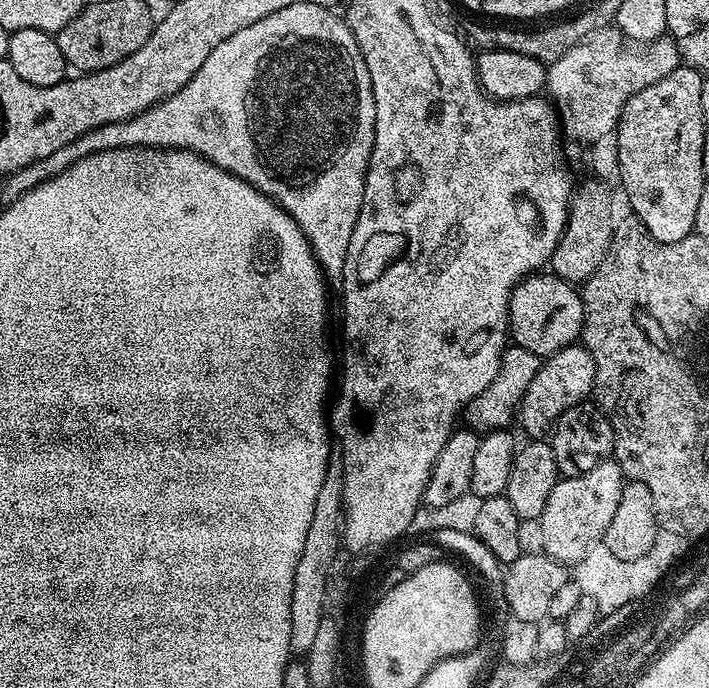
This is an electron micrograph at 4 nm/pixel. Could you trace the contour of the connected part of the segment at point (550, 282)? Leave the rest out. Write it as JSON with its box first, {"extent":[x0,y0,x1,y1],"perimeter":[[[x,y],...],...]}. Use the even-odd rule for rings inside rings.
{"extent":[508,270,584,358],"perimeter":[[[541,270],[524,277],[512,290],[512,301],[508,303],[510,336],[515,347],[525,348],[535,356],[547,358],[581,339],[584,313],[583,295],[571,283],[551,271]]]}

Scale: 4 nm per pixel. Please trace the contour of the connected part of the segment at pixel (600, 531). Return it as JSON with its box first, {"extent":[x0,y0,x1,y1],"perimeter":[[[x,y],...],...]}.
{"extent":[538,458,626,566],"perimeter":[[[612,458],[594,465],[589,472],[568,475],[572,476],[566,477],[565,480],[564,477],[557,479],[546,502],[546,510],[542,510],[540,515],[538,527],[540,544],[544,547],[541,548],[543,555],[557,560],[559,564],[576,566],[586,553],[603,541],[606,526],[610,526],[614,510],[618,510],[626,477]]]}

